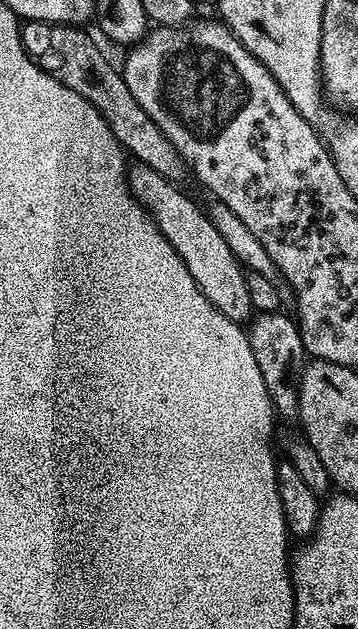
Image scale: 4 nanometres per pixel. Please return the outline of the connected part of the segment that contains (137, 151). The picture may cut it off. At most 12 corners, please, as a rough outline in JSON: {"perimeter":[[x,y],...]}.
{"perimeter":[[21,23],[22,47],[80,92],[139,163],[188,163],[78,26]]}

